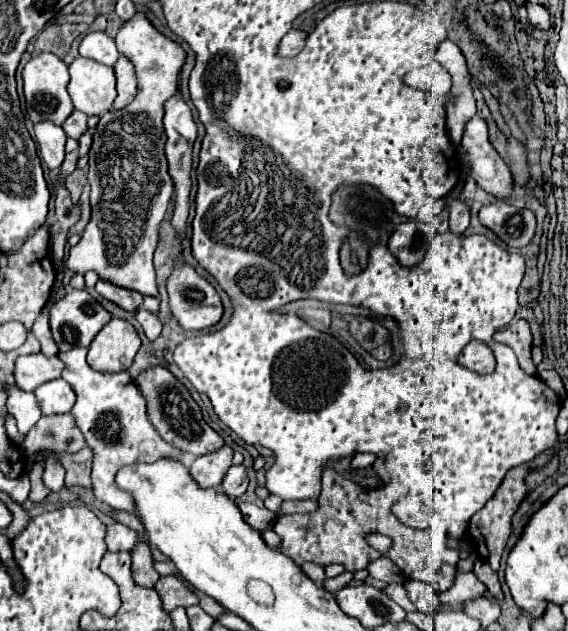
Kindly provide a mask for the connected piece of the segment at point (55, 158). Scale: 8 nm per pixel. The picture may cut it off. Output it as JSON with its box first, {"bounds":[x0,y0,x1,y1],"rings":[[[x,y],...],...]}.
{"bounds":[34,121,66,169],"rings":[[[50,121],[34,125],[34,133],[38,139],[38,149],[42,161],[48,165],[48,169],[58,169],[64,161],[64,143],[66,133],[58,125],[50,125]]]}

